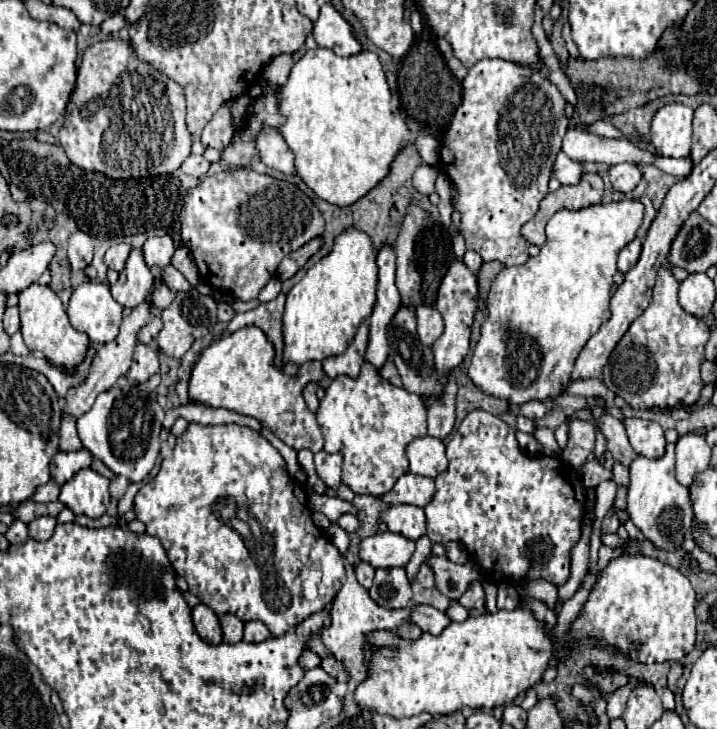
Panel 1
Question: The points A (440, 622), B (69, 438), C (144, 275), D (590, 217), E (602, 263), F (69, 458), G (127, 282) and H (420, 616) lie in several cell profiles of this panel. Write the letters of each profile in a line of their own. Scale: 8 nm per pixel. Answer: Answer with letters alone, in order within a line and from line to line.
A H
B
C G
D E
F

